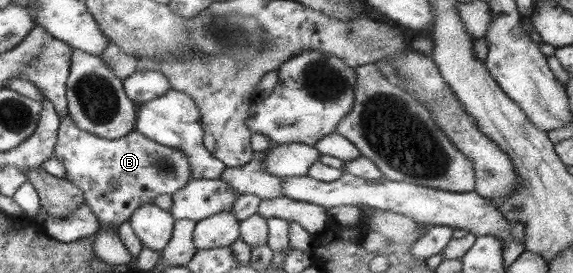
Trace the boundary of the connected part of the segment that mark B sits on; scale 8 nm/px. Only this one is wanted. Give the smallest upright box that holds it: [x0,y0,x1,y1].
[52,112,192,229]

